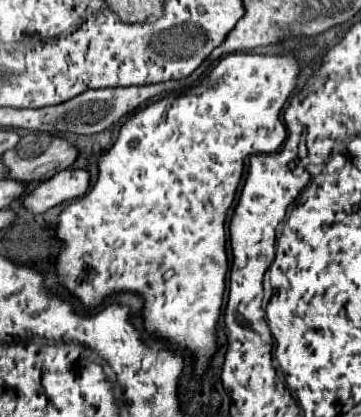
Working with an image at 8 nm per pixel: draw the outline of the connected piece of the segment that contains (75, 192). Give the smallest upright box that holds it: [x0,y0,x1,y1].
[22,168,90,214]

